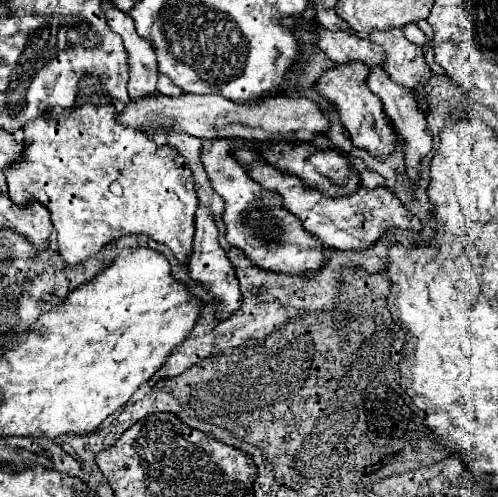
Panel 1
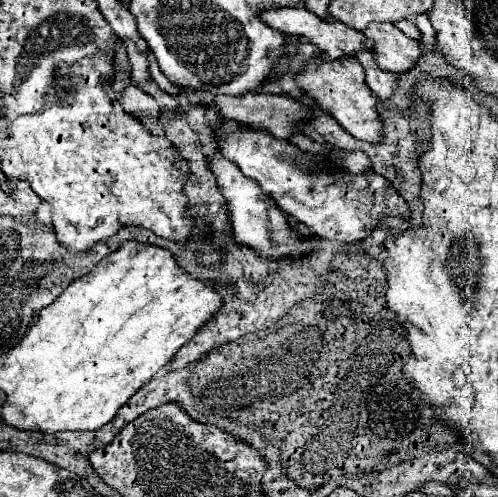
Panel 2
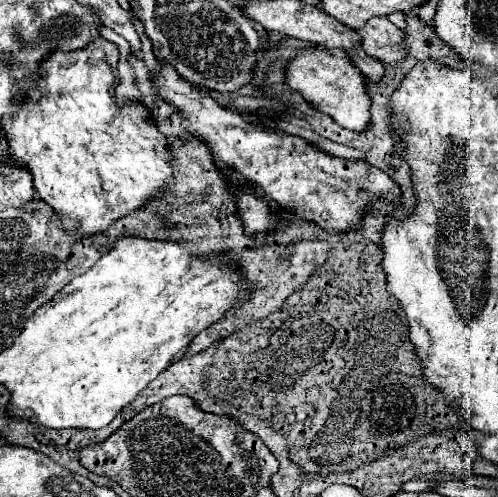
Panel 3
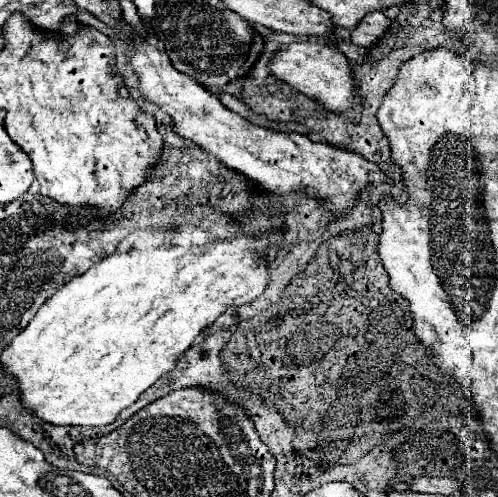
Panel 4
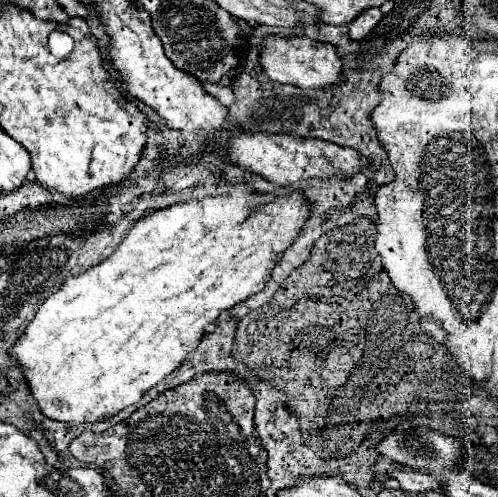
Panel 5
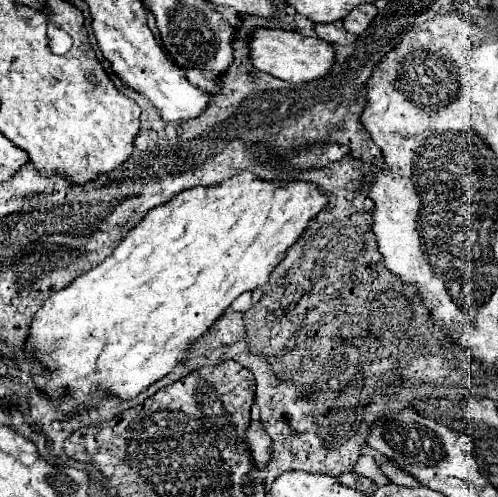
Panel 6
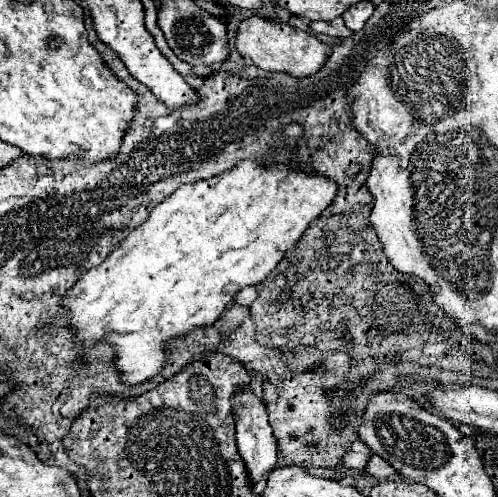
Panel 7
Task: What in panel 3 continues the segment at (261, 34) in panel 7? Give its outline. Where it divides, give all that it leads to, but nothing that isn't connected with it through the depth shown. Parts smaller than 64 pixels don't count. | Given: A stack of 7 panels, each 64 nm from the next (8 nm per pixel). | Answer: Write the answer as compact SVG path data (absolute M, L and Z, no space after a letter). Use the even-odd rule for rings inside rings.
M302 48L296 50L296 56L286 62L284 68L286 82L290 88L298 90L314 108L318 108L324 114L330 114L340 126L364 132L368 126L368 108L370 98L364 90L364 76L362 72L350 62L348 54L344 50L328 52L326 48Z

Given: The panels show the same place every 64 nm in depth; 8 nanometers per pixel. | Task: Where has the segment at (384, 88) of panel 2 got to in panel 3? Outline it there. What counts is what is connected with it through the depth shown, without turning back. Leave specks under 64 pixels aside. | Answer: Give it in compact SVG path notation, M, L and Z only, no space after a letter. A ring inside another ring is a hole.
M352 48L352 52L348 52L350 60L358 64L358 68L362 70L362 74L370 80L370 82L378 82L382 78L382 72L384 72L384 66L382 62L378 62L376 58L372 56L366 56L360 52L360 48Z

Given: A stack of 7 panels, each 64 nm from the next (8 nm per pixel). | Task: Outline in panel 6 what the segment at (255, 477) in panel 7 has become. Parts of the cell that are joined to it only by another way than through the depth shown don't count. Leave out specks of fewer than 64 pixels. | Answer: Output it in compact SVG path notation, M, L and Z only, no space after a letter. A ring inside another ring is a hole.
M256 414L252 416L246 428L246 446L248 446L248 456L256 462L258 470L268 466L268 460L272 458L272 442L268 440L264 424L260 424L260 418Z

